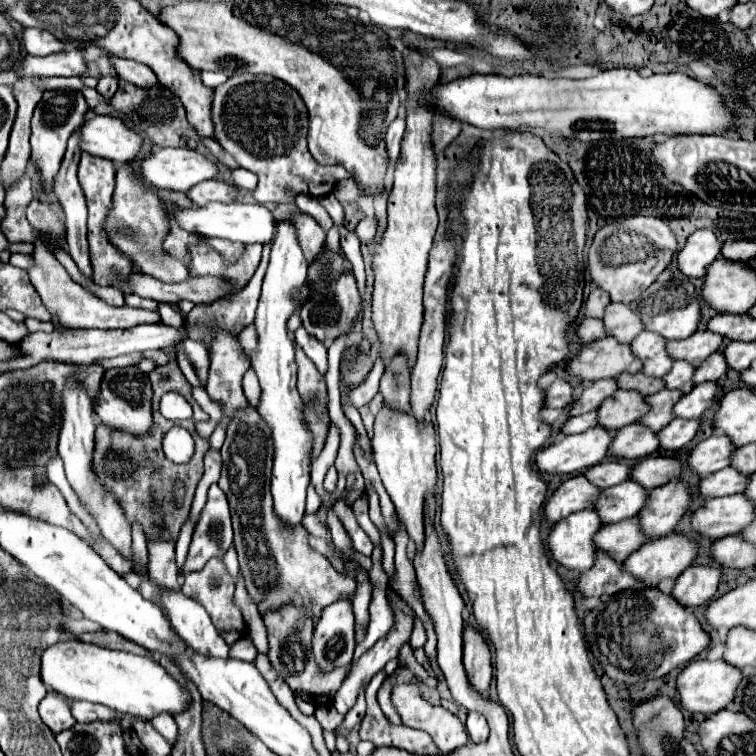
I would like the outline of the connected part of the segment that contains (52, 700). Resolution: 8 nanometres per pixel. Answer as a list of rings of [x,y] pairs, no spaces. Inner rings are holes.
[[[55,692],[48,693],[38,706],[41,720],[51,728],[53,734],[63,732],[65,728],[71,728],[75,724],[75,718],[69,712],[67,700]]]

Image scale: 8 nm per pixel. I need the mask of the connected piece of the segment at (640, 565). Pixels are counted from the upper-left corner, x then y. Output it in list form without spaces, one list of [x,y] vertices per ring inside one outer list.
[[[669,534],[645,542],[633,552],[623,568],[645,584],[655,586],[663,578],[677,578],[697,558],[699,542],[687,534]]]

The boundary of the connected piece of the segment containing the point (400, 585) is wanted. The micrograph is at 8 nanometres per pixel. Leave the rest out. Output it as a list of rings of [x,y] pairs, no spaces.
[[[399,524],[399,532],[397,532],[397,552],[395,552],[395,572],[393,576],[389,576],[389,586],[395,588],[395,592],[413,608],[413,612],[423,620],[425,628],[427,628],[427,644],[425,644],[425,654],[429,660],[435,658],[435,644],[437,644],[437,634],[435,634],[434,626],[429,614],[426,612],[424,605],[421,604],[421,592],[417,588],[417,580],[415,580],[415,572],[413,572],[413,564],[407,558],[407,532],[403,530],[403,526]]]

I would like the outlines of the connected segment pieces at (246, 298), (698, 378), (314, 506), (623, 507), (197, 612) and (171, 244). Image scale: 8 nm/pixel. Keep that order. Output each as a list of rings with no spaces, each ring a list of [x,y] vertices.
[[[276,224],[272,241],[269,244],[263,245],[262,258],[257,268],[257,272],[255,272],[255,276],[251,278],[251,282],[249,282],[239,294],[228,295],[225,298],[209,304],[196,305],[190,311],[185,321],[188,338],[193,340],[203,338],[205,344],[209,346],[209,342],[211,342],[211,328],[213,328],[213,326],[221,326],[221,328],[227,328],[227,330],[231,330],[231,332],[241,332],[245,326],[249,326],[249,324],[253,322],[261,294],[261,282],[263,282],[268,267],[271,245],[276,237],[277,228],[278,225]]]
[[[713,352],[705,360],[705,364],[695,370],[693,382],[695,384],[701,384],[701,382],[709,382],[709,380],[719,380],[719,378],[723,378],[723,374],[727,370],[729,370],[729,366],[727,366],[727,360],[725,360],[723,352]]]
[[[309,486],[307,488],[307,514],[315,514],[319,510],[319,506],[321,506],[319,494],[317,494],[315,486]]]
[[[627,480],[625,484],[617,484],[613,488],[605,488],[597,500],[597,504],[593,506],[593,510],[597,510],[597,514],[601,516],[601,520],[605,524],[609,522],[621,522],[625,518],[637,516],[641,512],[641,508],[647,504],[651,490],[647,490],[645,486]]]
[[[151,580],[143,582],[139,592],[143,594],[143,598],[149,598],[149,600],[159,600],[167,612],[169,612],[169,620],[175,628],[175,632],[185,640],[185,644],[189,644],[189,648],[193,648],[193,652],[201,652],[201,656],[219,656],[219,658],[225,658],[229,656],[229,646],[225,644],[225,640],[221,638],[221,634],[215,630],[209,614],[205,612],[205,608],[201,604],[197,604],[195,600],[187,598],[185,594],[181,592],[167,592],[167,590],[161,590],[157,588]]]
[[[167,212],[167,216],[169,216],[169,222],[171,222],[171,232],[169,232],[169,236],[165,238],[165,242],[163,242],[163,248],[165,248],[167,252],[171,252],[173,256],[177,256],[179,260],[183,260],[183,262],[189,266],[187,246],[189,246],[189,244],[195,244],[201,236],[195,236],[195,234],[189,234],[189,232],[181,230],[181,228],[177,226],[175,218],[173,218],[173,212]]]

